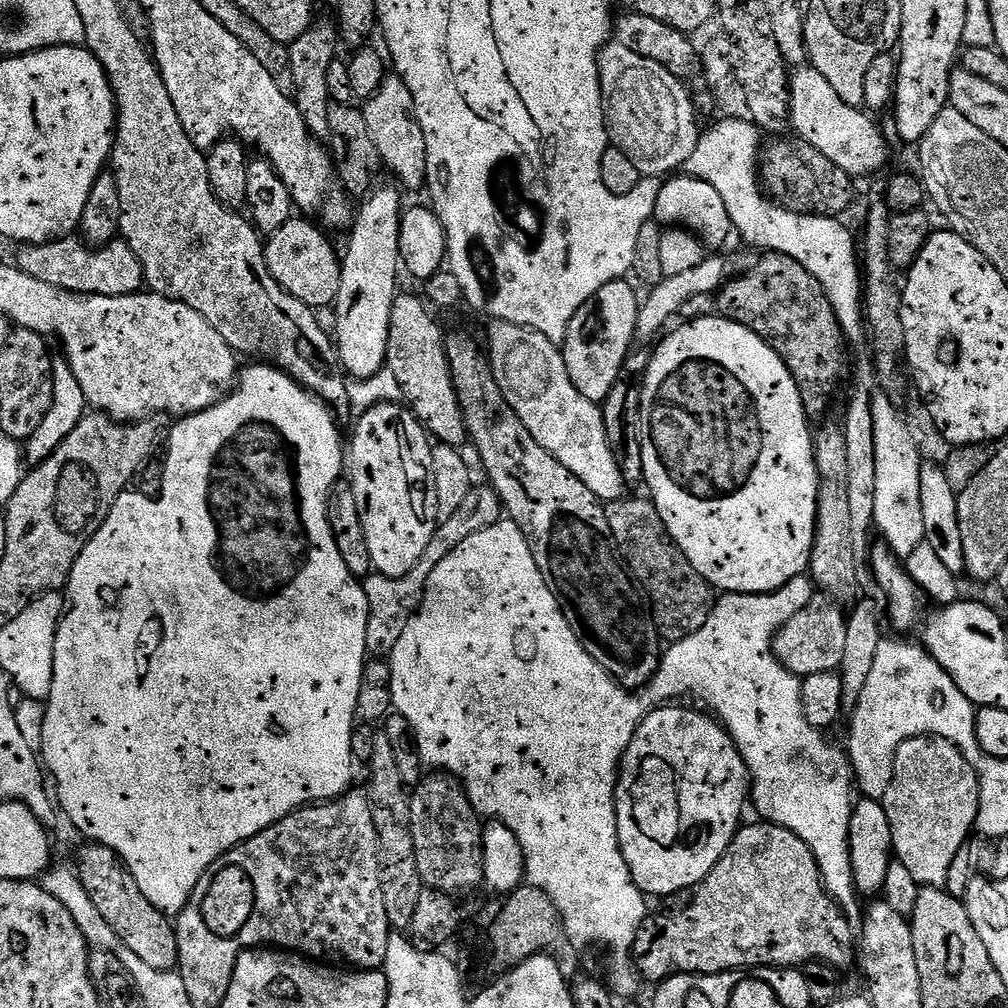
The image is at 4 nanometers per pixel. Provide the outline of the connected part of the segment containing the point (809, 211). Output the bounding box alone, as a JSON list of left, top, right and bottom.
[762,138,856,217]

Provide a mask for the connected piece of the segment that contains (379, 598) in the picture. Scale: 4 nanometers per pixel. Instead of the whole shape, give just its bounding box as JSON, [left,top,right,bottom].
[363,486,502,655]

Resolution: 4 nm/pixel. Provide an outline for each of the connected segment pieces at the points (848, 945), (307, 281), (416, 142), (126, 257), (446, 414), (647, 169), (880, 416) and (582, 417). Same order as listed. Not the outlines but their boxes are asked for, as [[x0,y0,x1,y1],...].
[[634,822,858,982],[264,218,342,310],[362,74,428,189],[14,235,145,296],[387,295,465,446],[598,42,702,178],[871,389,924,560],[486,320,626,502]]

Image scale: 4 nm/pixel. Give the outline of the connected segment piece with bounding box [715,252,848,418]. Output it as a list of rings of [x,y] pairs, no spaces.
[[[780,252],[761,256],[764,257],[749,272],[741,271],[715,293],[716,311],[727,320],[737,320],[768,342],[796,380],[804,413],[816,418],[831,406],[848,368],[844,332],[818,278],[802,262]]]

